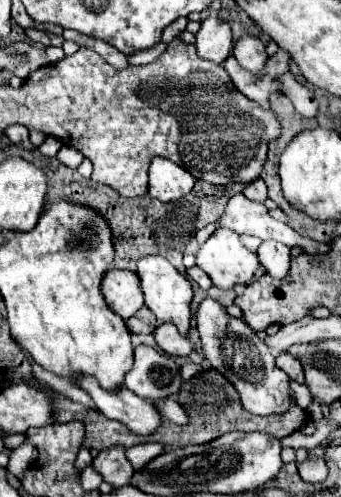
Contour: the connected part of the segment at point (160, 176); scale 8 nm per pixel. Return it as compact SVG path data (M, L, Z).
M164 157L152 159L148 193L152 197L156 197L158 201L164 201L164 203L178 201L192 191L194 183L196 183L196 179L188 171L178 167L176 163L172 163Z

